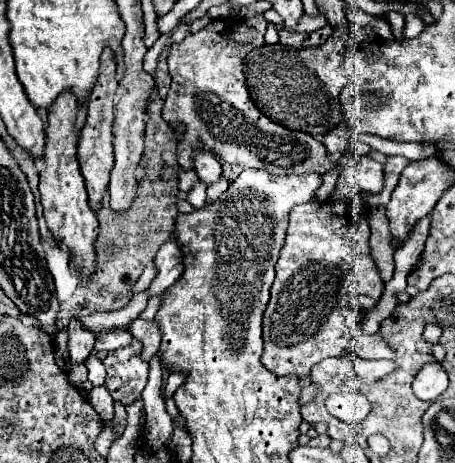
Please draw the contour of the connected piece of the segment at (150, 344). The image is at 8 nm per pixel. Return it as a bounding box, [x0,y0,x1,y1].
[130,318,162,362]

